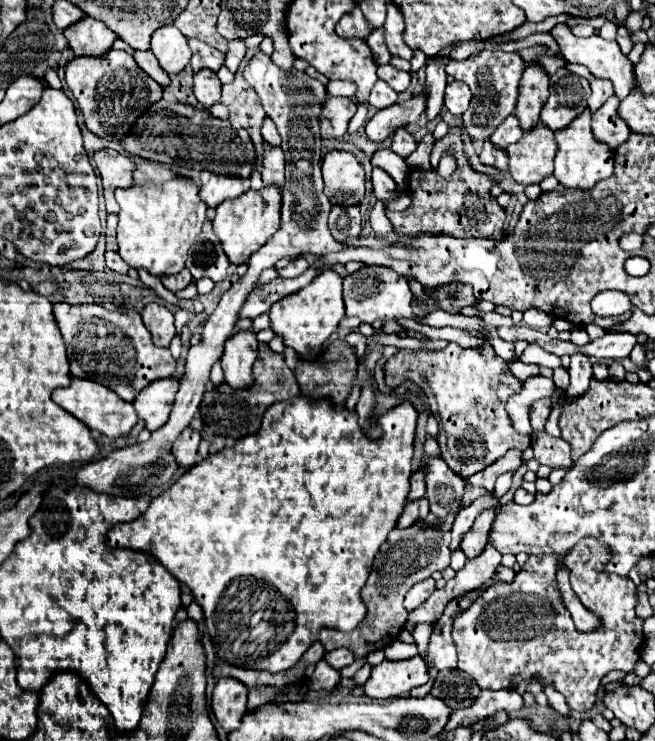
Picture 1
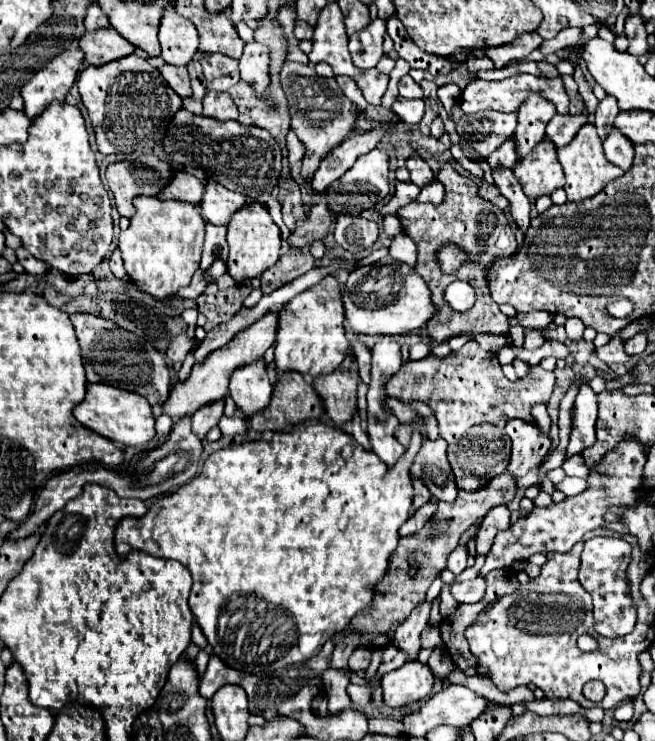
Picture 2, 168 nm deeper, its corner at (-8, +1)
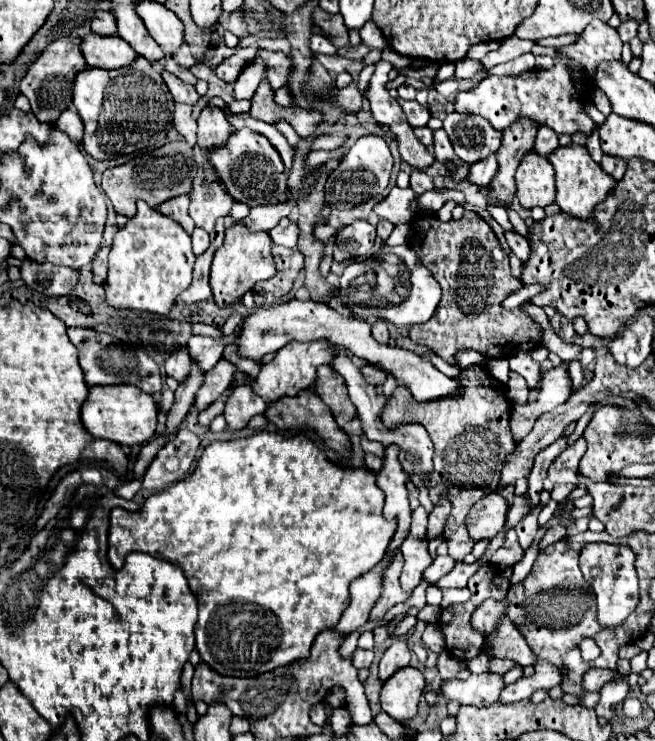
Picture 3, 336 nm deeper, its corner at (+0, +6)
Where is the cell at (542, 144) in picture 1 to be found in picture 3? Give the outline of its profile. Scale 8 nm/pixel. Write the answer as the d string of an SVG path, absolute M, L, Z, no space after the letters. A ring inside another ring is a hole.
M533 150L523 156L515 174L515 182L523 208L547 206L555 200L555 172L551 162L543 160L543 156L535 156Z

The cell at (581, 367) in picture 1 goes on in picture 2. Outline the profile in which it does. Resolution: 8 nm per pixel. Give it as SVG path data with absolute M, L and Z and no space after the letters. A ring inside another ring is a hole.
M583 383L575 399L575 419L565 459L581 455L587 447L595 443L595 421L597 421L597 397L591 391L591 387Z

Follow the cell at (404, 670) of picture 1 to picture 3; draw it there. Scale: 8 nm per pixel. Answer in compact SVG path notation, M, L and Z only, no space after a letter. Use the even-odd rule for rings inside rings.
M407 666L383 682L379 692L381 708L397 722L409 720L417 714L417 704L423 694L423 688L423 672L413 666Z

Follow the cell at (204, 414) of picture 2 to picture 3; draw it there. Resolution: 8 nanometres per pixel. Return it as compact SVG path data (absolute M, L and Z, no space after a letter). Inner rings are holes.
M223 358L217 362L217 366L213 370L209 370L205 374L203 388L199 388L199 392L195 396L195 404L193 404L197 408L197 412L203 412L205 408L209 408L209 404L213 404L229 388L235 372L237 372L237 368Z

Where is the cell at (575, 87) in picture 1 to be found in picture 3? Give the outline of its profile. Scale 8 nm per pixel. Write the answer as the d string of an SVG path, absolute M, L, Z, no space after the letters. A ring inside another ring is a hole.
M539 128L537 140L535 140L535 152L539 152L541 156L549 156L557 146L559 146L557 132L551 132L551 128Z

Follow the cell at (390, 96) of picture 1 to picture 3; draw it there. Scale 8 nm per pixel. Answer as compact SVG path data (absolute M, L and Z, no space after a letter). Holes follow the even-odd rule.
M397 98L397 102L401 104L401 108L403 108L405 116L407 116L407 122L409 122L411 126L427 126L431 114L429 114L429 110L427 110L425 106L421 106L421 104L415 102L415 100L413 100L413 102L407 102L407 100Z

